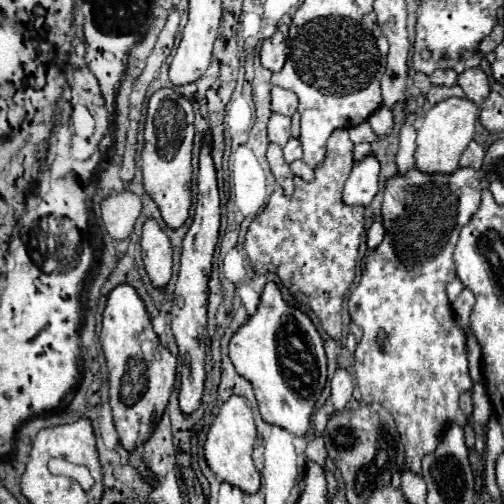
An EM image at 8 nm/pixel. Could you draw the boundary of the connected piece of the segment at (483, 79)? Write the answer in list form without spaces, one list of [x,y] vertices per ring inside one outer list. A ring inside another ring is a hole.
[[[474,67],[474,69],[466,69],[464,73],[458,75],[458,85],[464,89],[466,97],[472,101],[472,103],[482,103],[488,93],[490,93],[490,85],[488,85],[488,77],[484,75],[482,69]]]

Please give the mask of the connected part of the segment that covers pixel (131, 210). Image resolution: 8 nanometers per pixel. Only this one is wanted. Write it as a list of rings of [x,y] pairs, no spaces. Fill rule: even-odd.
[[[130,191],[116,193],[102,201],[102,219],[112,239],[128,239],[138,215],[142,213],[142,199]]]

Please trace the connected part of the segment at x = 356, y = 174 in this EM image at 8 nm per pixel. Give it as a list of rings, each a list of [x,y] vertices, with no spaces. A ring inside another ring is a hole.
[[[374,153],[356,161],[344,187],[344,203],[366,207],[378,191],[378,175],[380,175],[380,163]]]

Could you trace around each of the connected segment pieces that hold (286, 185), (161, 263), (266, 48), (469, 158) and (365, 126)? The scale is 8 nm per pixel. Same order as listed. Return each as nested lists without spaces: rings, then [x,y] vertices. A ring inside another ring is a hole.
[[[270,143],[266,157],[268,157],[268,165],[270,165],[276,181],[280,183],[280,187],[284,189],[284,193],[290,197],[292,195],[292,189],[294,189],[294,175],[290,171],[290,165],[284,159],[282,147],[276,145],[276,143]]]
[[[148,219],[144,223],[140,245],[142,245],[144,267],[152,285],[156,289],[164,289],[172,275],[172,247],[170,239],[160,229],[156,219]]]
[[[266,39],[260,49],[260,63],[270,71],[280,71],[284,67],[284,61],[286,61],[286,43]]]
[[[472,141],[466,149],[466,156],[463,156],[465,162],[460,162],[461,167],[474,167],[480,169],[482,167],[482,159],[484,159],[484,149],[482,145],[478,145],[476,141]]]
[[[368,121],[351,127],[349,129],[349,137],[354,144],[358,144],[363,141],[370,141],[370,143],[372,143],[372,141],[376,139],[376,135],[374,135],[374,131],[372,131]]]

